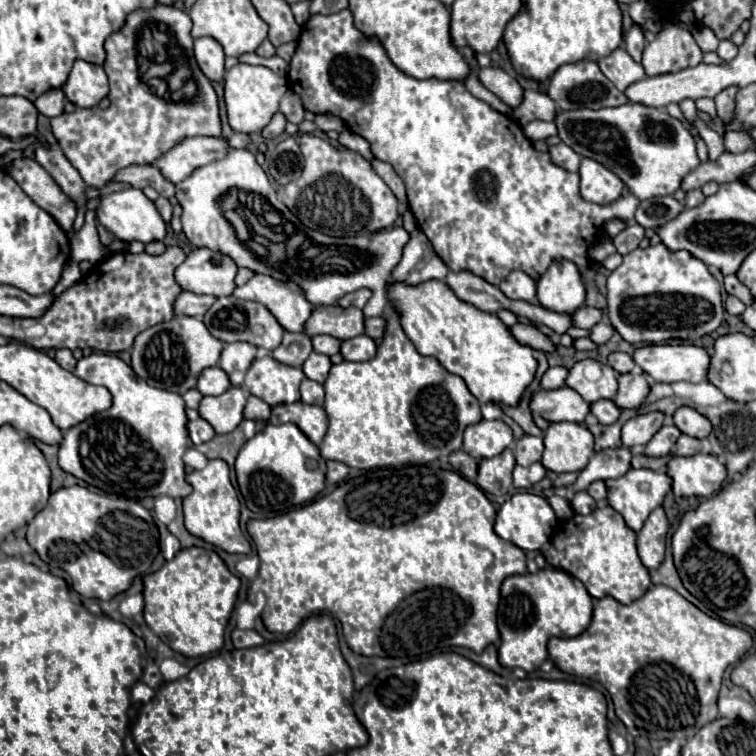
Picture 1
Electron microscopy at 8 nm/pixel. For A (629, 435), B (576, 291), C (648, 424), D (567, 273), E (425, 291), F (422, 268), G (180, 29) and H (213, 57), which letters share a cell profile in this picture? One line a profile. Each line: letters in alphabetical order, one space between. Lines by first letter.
A C
B D
E
F
G
H

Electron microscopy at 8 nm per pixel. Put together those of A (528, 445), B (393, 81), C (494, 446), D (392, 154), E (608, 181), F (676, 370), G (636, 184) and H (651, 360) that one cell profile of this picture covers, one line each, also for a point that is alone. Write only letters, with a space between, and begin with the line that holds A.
A
B D
C
E
F H
G

